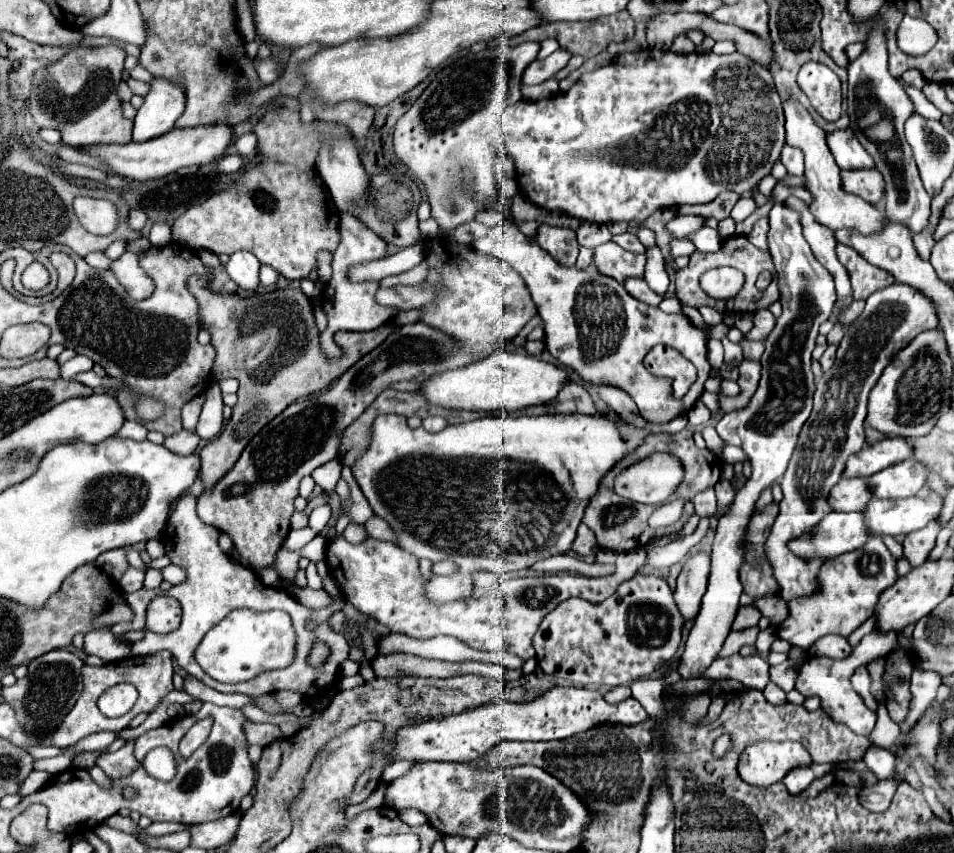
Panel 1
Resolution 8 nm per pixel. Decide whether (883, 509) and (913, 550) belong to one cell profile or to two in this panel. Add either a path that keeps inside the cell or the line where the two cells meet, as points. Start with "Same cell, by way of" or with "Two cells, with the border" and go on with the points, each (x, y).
Two cells, with the border (902, 541), (906, 536), (908, 536), (908, 534), (923, 530), (929, 523), (931, 523), (932, 520), (939, 518)

